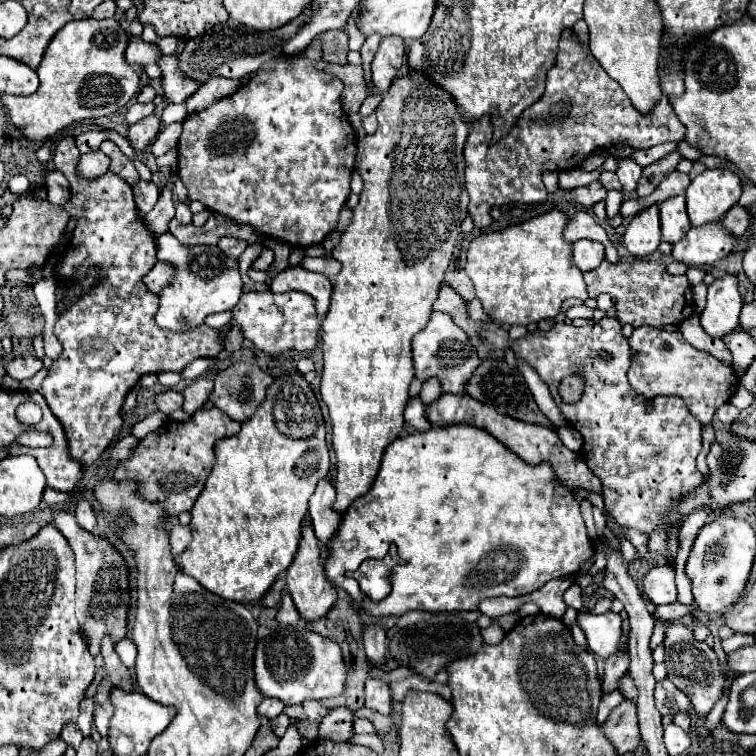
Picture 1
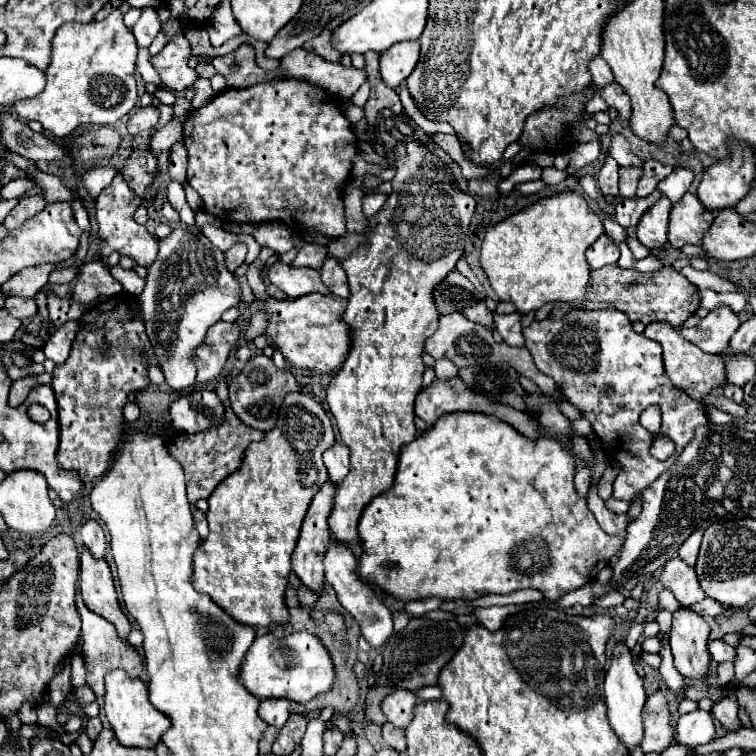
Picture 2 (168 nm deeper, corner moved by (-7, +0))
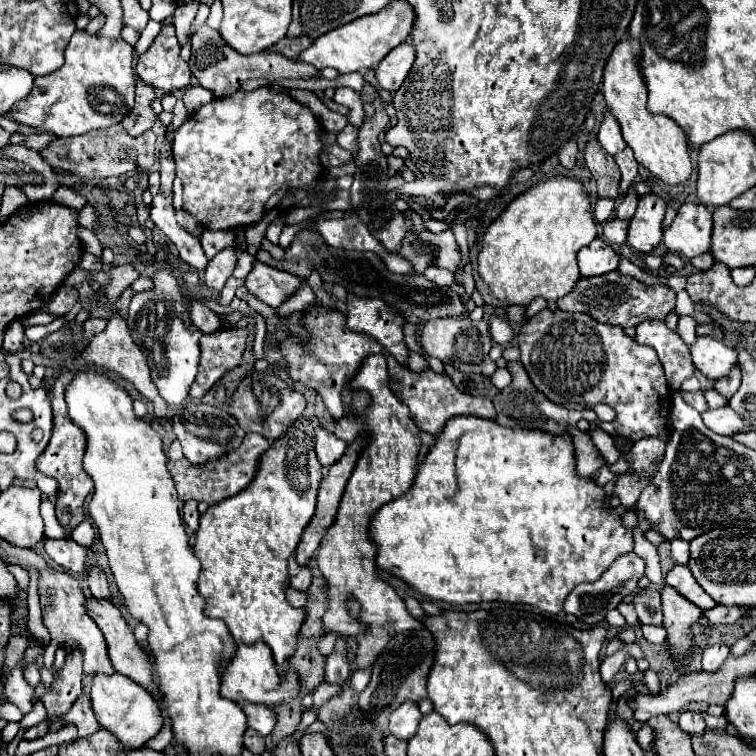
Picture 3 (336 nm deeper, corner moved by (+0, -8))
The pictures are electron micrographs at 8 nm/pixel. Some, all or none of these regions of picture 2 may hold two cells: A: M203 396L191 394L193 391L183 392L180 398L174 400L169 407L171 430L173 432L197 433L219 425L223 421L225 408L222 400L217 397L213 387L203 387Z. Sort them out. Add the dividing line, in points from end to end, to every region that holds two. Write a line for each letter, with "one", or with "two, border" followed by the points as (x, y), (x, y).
A: one

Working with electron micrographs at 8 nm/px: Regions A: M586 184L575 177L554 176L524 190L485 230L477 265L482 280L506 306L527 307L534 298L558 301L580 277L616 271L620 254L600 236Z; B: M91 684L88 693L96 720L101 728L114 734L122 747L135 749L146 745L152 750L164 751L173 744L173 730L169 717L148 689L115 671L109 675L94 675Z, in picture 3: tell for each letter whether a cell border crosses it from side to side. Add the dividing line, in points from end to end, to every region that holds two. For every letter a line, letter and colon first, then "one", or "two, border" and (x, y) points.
A: two, border (599, 236), (584, 245), (577, 252), (576, 260), (581, 276)
B: two, border (165, 715), (162, 718), (161, 727), (144, 744)

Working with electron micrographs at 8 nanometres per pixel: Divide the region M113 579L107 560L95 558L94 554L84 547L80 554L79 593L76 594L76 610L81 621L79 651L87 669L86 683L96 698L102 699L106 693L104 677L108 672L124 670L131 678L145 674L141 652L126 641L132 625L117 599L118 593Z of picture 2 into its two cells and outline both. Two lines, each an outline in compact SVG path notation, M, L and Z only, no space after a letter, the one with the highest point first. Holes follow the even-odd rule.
M86 547L80 554L78 591L87 609L112 622L118 636L126 640L132 625L123 613L107 560L95 558Z
M80 593L76 594L76 610L80 614L81 621L79 651L87 669L86 683L93 690L96 698L104 698L106 693L104 677L112 670L124 670L131 678L138 678L145 674L141 652L118 636L116 626L112 625L112 622L87 609Z

